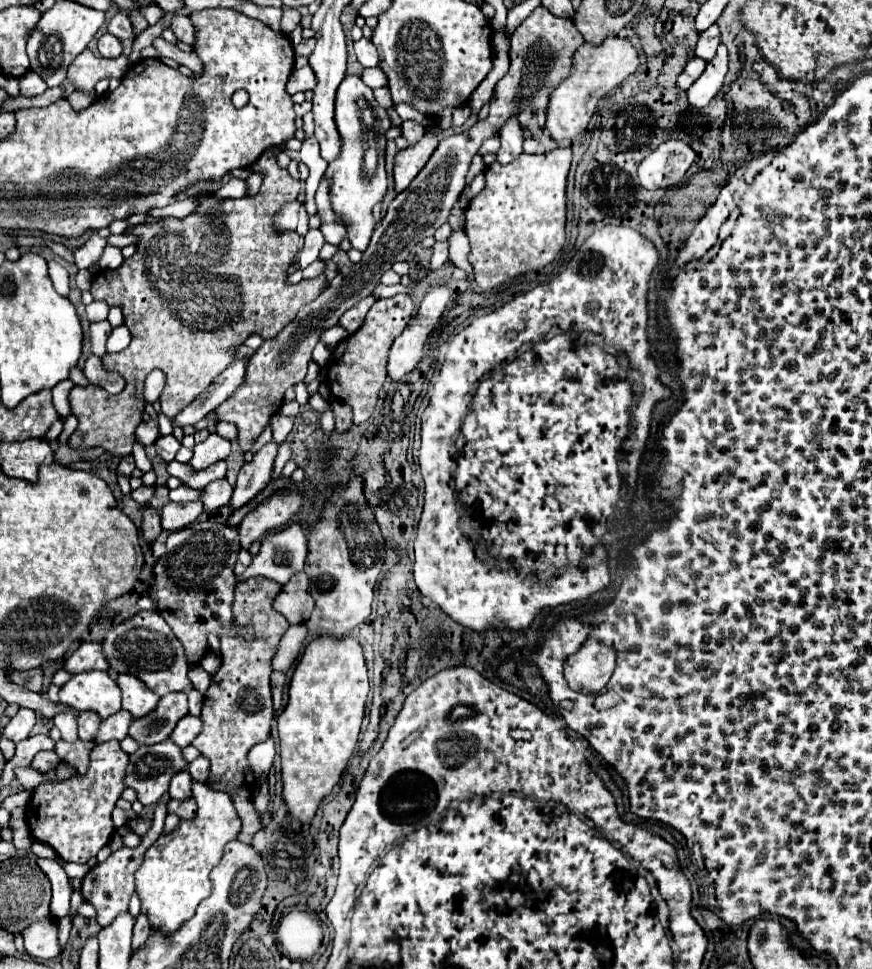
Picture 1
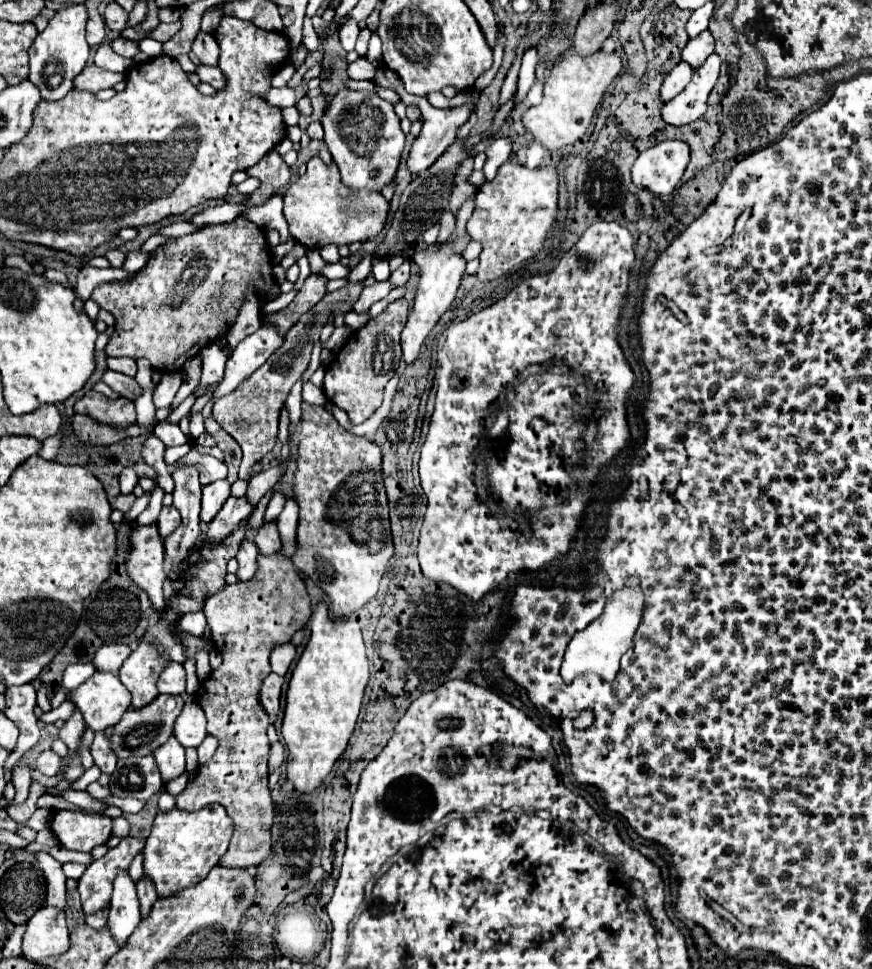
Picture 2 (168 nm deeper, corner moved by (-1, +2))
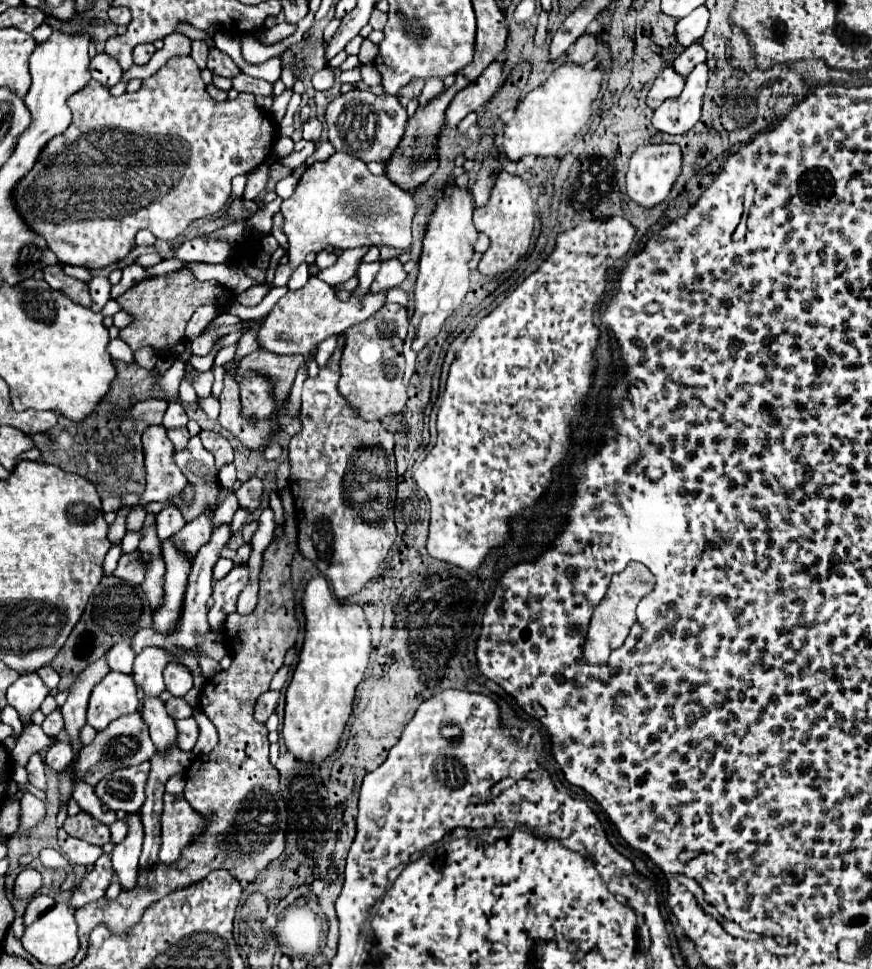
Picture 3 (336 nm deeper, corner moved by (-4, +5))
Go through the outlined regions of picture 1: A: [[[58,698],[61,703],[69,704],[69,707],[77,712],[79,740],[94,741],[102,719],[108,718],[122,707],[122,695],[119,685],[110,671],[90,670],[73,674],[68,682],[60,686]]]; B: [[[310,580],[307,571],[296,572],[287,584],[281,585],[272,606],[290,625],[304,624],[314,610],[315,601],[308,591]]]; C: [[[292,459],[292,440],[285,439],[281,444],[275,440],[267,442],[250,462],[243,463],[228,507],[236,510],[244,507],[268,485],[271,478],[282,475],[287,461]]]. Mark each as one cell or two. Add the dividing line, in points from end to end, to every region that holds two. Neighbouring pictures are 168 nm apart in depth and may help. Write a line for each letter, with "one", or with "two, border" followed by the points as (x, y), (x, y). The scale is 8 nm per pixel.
A: two, border (77, 712), (79, 710), (93, 710), (101, 719)
B: one
C: two, border (278, 444), (271, 472), (272, 477)

